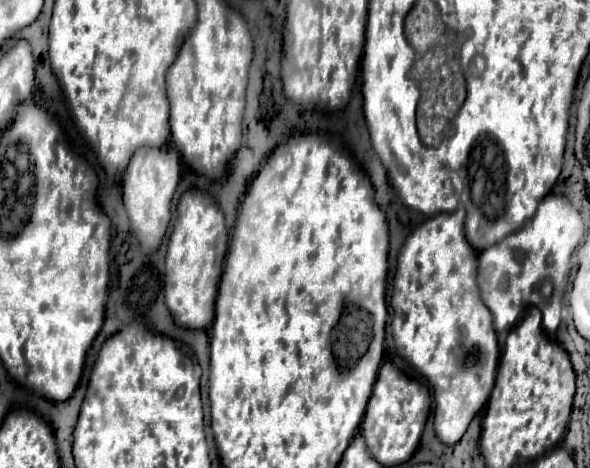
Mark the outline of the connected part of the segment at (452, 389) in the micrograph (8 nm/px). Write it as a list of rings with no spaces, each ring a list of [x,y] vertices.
[[[457,209],[457,213],[433,215],[407,237],[397,259],[391,307],[395,313],[391,325],[395,347],[431,383],[437,405],[435,433],[443,443],[453,445],[463,437],[471,419],[485,407],[495,383],[499,361],[493,317],[479,295],[477,251],[465,237],[465,209]]]

